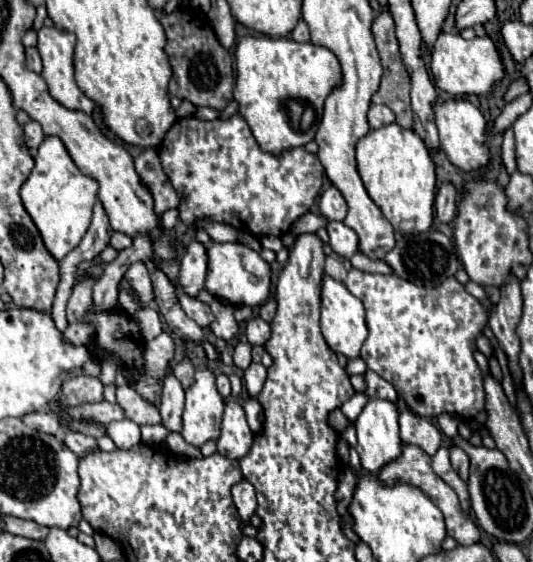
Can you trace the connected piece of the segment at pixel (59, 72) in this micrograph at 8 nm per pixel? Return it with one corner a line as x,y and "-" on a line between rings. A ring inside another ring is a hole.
43,26
37,34
39,34
37,50
39,50
41,60
43,60
43,72
41,72
41,76
43,76
43,80
47,82
51,96
53,96
59,104
63,104
65,108
69,108
69,110
81,110
81,112
85,112
85,114
91,116
93,110
95,110
95,102
89,100
89,98
79,90
79,86
75,84
75,78
73,78
75,34
65,32
65,30
59,30
59,28
55,28
55,26
51,26
51,28

